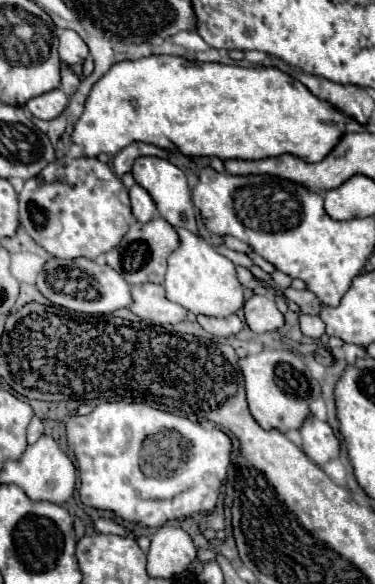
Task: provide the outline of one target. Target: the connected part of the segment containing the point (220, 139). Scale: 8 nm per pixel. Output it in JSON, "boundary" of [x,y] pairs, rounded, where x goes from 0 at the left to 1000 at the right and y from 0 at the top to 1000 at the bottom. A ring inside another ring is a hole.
{"boundary":[[[395,96],[395,99],[373,99],[373,103],[331,103],[331,106],[304,110],[251,144],[251,151],[229,171],[224,195],[213,199],[213,205],[197,216],[192,243],[219,247],[229,257],[229,267],[240,267],[240,271],[261,267],[267,260],[304,267],[309,260],[347,250],[352,243],[389,243],[389,247],[411,247],[437,257],[475,257],[496,267],[576,267],[587,274],[608,274],[608,271],[699,274],[699,271],[736,271],[741,264],[784,264],[789,271],[816,271],[816,277],[859,277],[859,271],[869,271],[869,264],[880,264],[880,257],[901,247],[901,236],[912,236],[912,229],[923,226],[923,205],[928,205],[928,199],[917,192],[907,192],[896,182],[885,182],[869,171],[843,168],[805,140],[784,137],[779,130],[768,130],[752,120],[725,116],[725,113],[661,113],[656,116],[656,113],[597,113],[597,110],[565,110],[565,106],[512,106],[485,96]]]}

